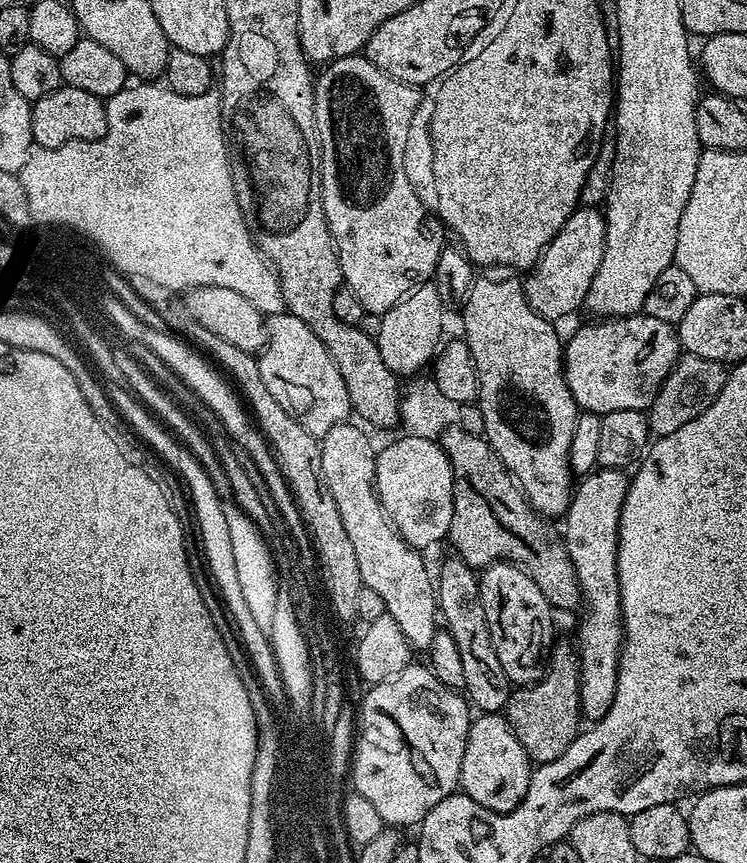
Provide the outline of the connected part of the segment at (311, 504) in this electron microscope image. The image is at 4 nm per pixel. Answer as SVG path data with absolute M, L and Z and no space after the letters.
M193 323L191 327L191 343L203 349L227 373L231 383L238 389L243 403L250 409L256 427L264 433L264 439L268 441L278 470L288 483L288 489L291 490L294 502L298 506L300 521L305 524L305 530L308 531L308 538L315 553L319 585L331 611L333 608L340 620L355 621L358 590L362 587L358 574L358 557L354 554L354 545L350 543L350 534L346 534L346 526L342 526L338 502L334 502L334 494L330 494L326 478L320 469L322 450L319 439L302 430L300 423L290 414L286 414L282 406L278 406L278 402L266 387L266 382L262 382L260 362L253 353L238 350L238 346L230 346L230 342L218 338L218 334L210 334L210 330L206 330L201 324Z

